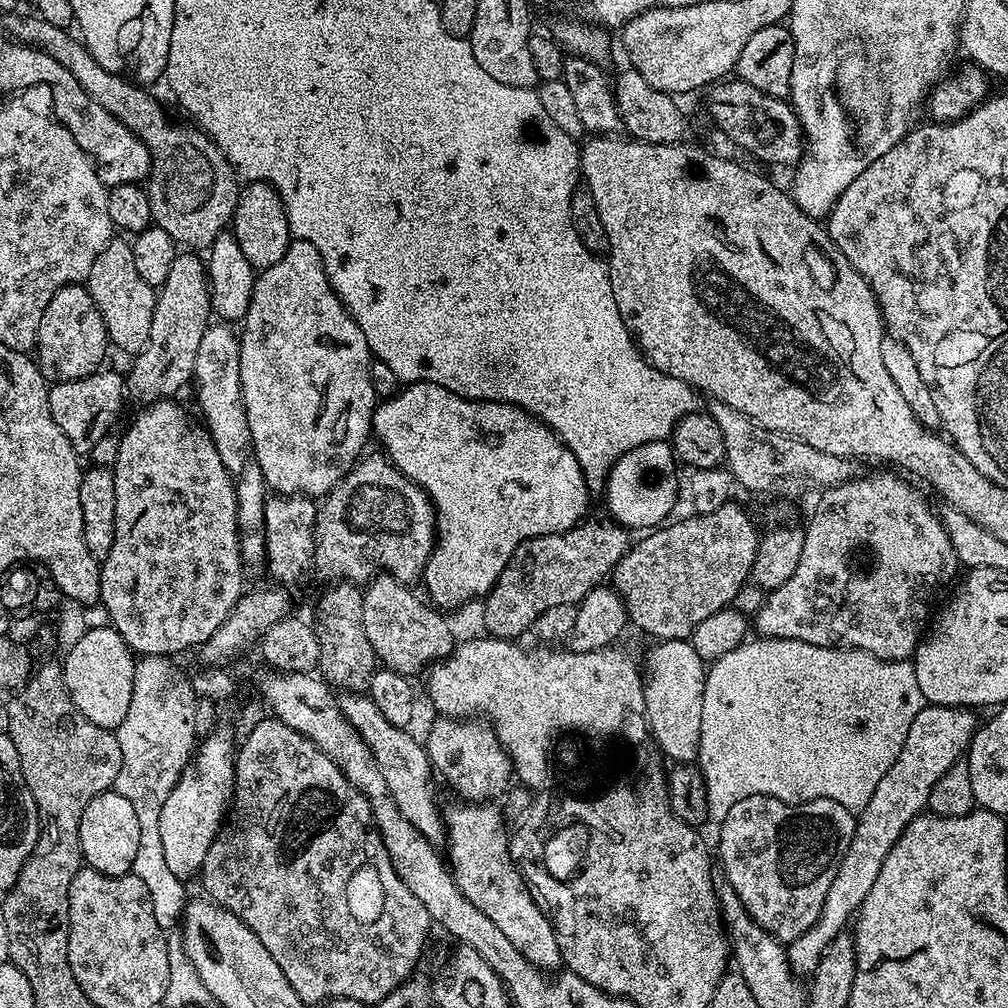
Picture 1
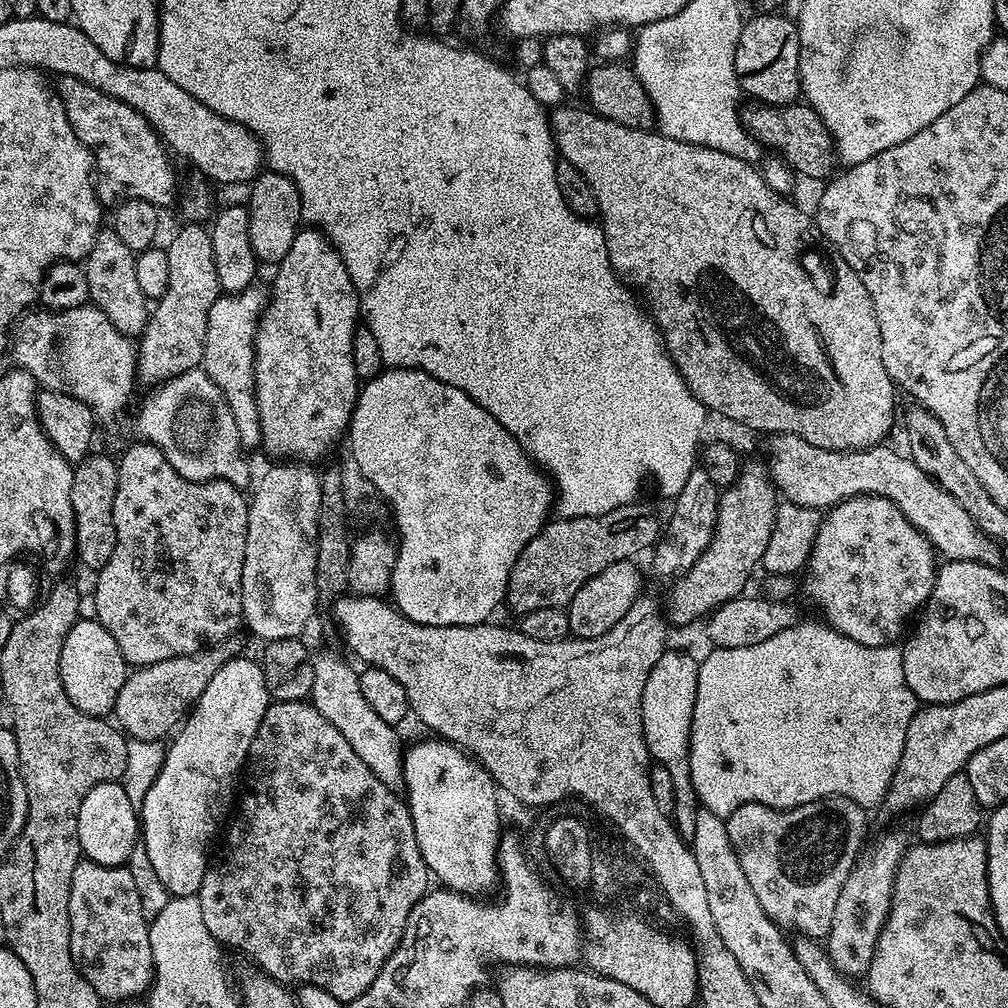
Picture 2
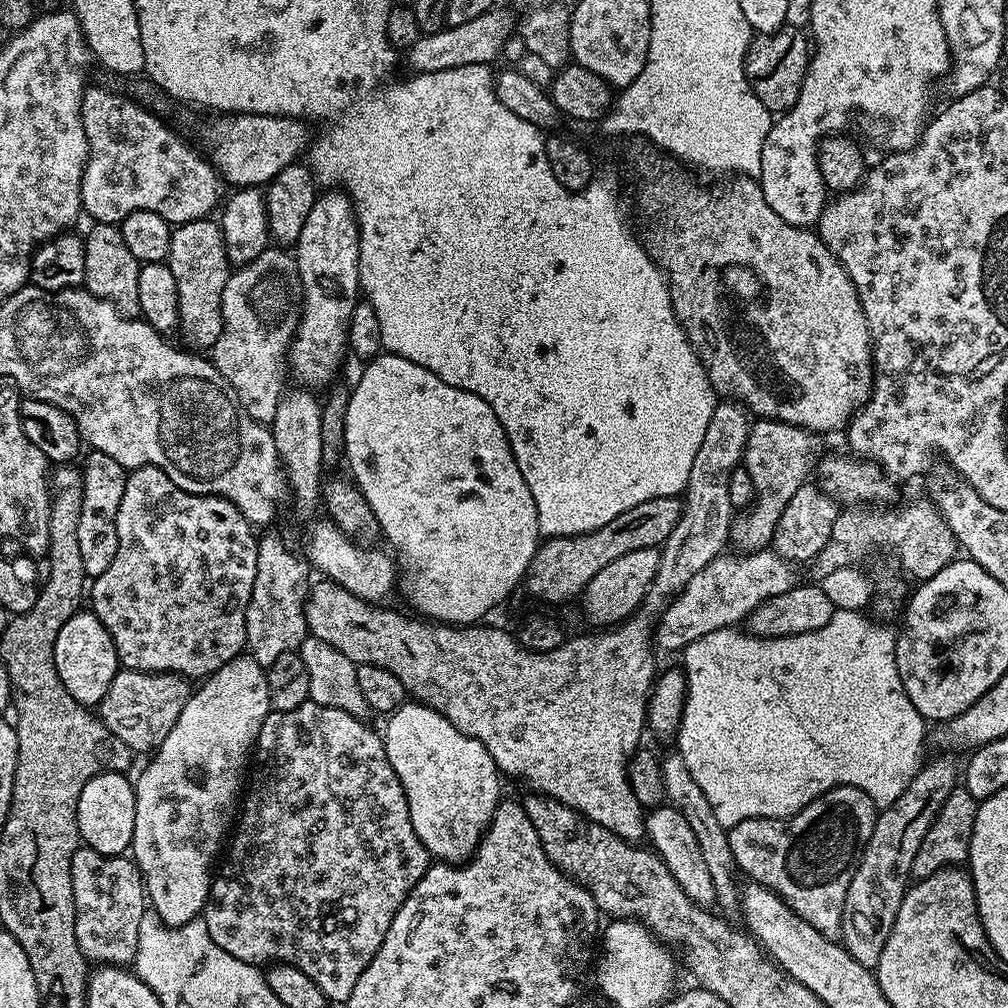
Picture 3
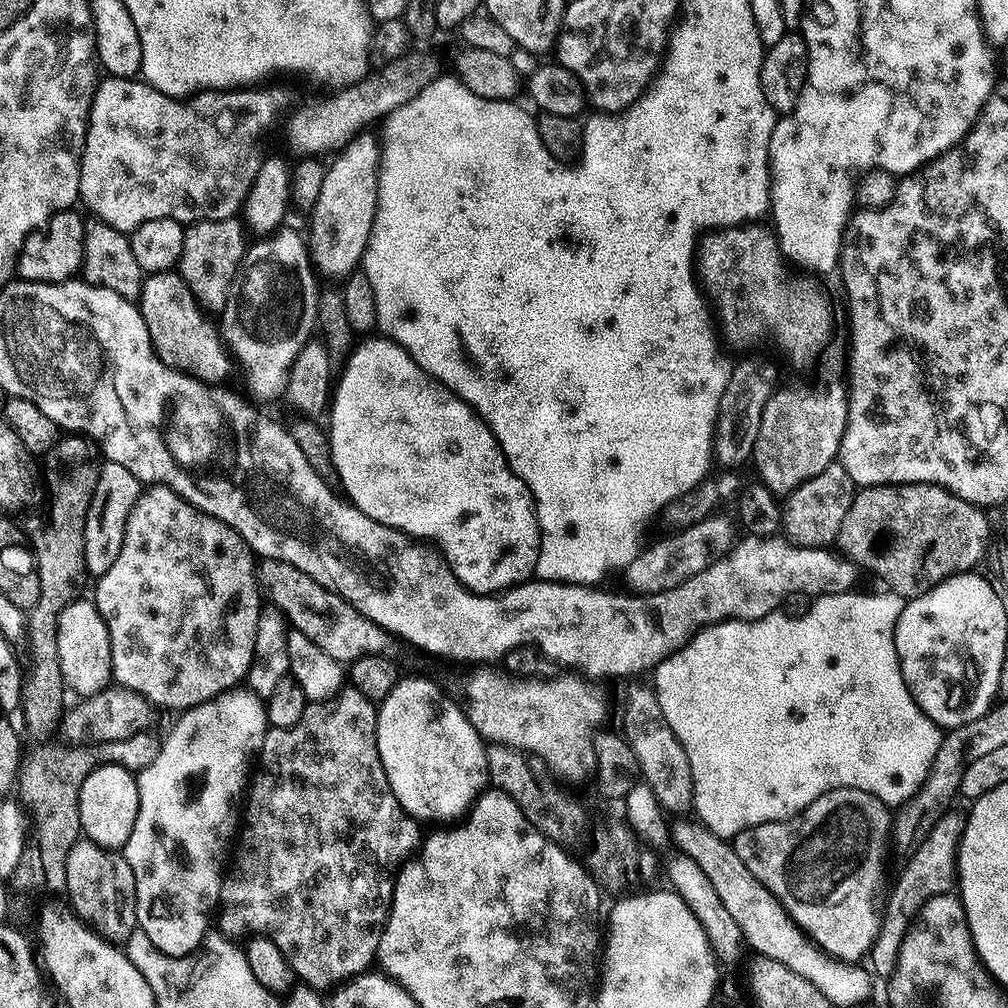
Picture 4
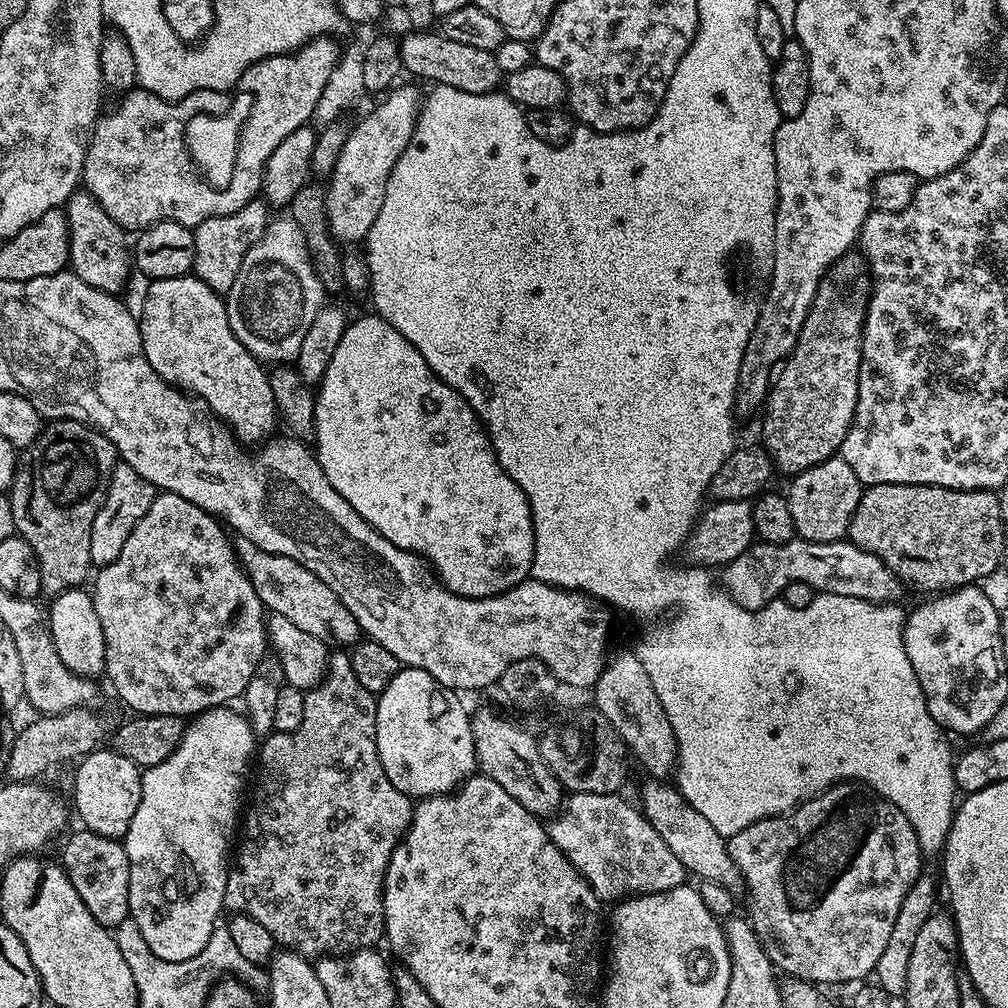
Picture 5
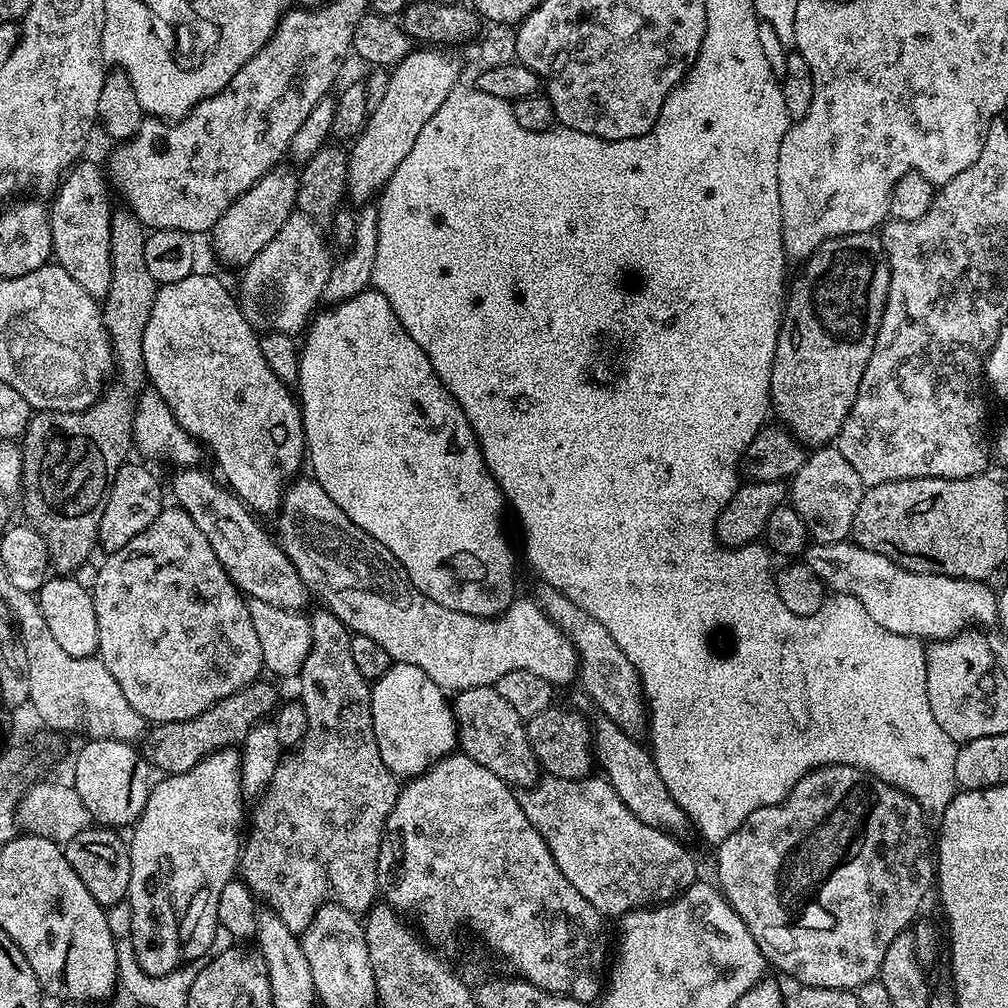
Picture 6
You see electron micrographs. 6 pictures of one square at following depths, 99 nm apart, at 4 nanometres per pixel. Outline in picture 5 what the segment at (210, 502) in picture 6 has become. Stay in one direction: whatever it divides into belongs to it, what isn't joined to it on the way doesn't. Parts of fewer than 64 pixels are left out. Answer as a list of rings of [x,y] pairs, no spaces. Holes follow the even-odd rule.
[[[236,536],[234,540],[236,559],[244,567],[245,574],[250,578],[258,598],[271,615],[287,618],[306,630],[306,634],[314,634],[323,644],[329,646],[352,646],[361,639],[362,633],[354,614],[342,606],[338,594],[318,578],[302,562],[294,562],[294,558],[286,558],[278,554],[270,554],[244,536]],[[336,644],[336,645],[335,645]],[[348,644],[348,645],[344,645]]]

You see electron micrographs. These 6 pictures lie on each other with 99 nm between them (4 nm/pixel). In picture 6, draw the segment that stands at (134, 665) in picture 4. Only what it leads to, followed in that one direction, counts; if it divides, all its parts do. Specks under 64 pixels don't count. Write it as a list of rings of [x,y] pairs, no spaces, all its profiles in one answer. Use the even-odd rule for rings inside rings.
[[[165,506],[158,514],[158,518],[154,518],[154,522],[150,522],[150,526],[146,526],[146,530],[138,534],[138,538],[130,538],[130,542],[126,542],[122,550],[105,555],[103,558],[104,565],[97,570],[96,581],[90,584],[94,614],[98,618],[98,658],[106,666],[106,670],[110,670],[114,682],[118,682],[122,694],[126,694],[130,706],[134,706],[134,710],[138,710],[138,714],[142,714],[145,721],[165,724],[189,720],[202,714],[202,710],[214,706],[214,702],[242,690],[261,675],[264,668],[262,645],[258,642],[258,633],[254,631],[254,622],[250,622],[248,600],[237,588],[236,583],[228,577],[226,570],[222,570],[222,562],[218,562],[218,554],[214,554],[210,542],[206,542],[206,534],[198,530],[194,518],[190,518],[186,510],[182,510],[179,506]]]

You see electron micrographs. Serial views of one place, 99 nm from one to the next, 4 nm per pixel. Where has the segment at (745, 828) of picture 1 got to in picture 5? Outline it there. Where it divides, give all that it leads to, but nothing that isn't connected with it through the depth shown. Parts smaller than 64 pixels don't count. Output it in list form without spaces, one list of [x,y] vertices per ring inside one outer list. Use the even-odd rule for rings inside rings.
[[[852,782],[834,784],[812,799],[804,801],[791,812],[759,820],[746,826],[746,830],[738,830],[738,834],[734,834],[728,840],[728,853],[732,855],[732,861],[738,866],[740,879],[746,892],[748,888],[748,896],[752,899],[750,920],[761,941],[766,945],[768,957],[772,959],[773,965],[789,977],[806,980],[817,986],[848,984],[851,980],[860,982],[871,977],[875,973],[878,958],[882,958],[882,950],[886,950],[886,942],[890,942],[890,934],[894,930],[894,918],[898,918],[898,910],[902,910],[902,898],[906,898],[910,886],[914,886],[917,877],[922,874],[921,839],[921,833],[914,830],[910,818],[906,818],[906,814],[902,814],[898,806],[894,806],[872,789],[859,788]]]

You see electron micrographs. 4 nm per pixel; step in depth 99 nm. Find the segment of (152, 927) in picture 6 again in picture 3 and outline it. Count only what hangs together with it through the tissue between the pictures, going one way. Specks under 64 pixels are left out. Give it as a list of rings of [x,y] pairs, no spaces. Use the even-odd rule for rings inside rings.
[[[250,655],[235,656],[201,684],[204,685],[198,690],[196,688],[188,697],[170,734],[151,757],[153,760],[134,780],[136,809],[130,856],[142,873],[151,911],[156,912],[158,918],[162,918],[162,922],[171,928],[195,920],[203,913],[214,879],[213,873],[208,873],[208,867],[216,855],[221,855],[222,845],[233,827],[238,801],[242,796],[240,779],[244,772],[246,776],[260,727],[270,711],[267,671]]]

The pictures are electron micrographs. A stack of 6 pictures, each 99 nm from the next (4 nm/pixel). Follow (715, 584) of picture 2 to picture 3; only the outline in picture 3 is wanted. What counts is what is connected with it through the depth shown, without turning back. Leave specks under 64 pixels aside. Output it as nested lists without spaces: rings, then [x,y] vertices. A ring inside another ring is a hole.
[[[760,418],[753,423],[742,466],[754,482],[756,499],[749,507],[735,513],[730,537],[731,543],[737,544],[740,552],[758,552],[771,545],[778,518],[782,518],[782,510],[786,510],[786,505],[790,503],[790,498],[794,498],[795,492],[809,483],[811,476],[808,475],[811,472],[813,475],[817,467],[821,455],[820,440],[817,433],[807,432],[790,422]]]

